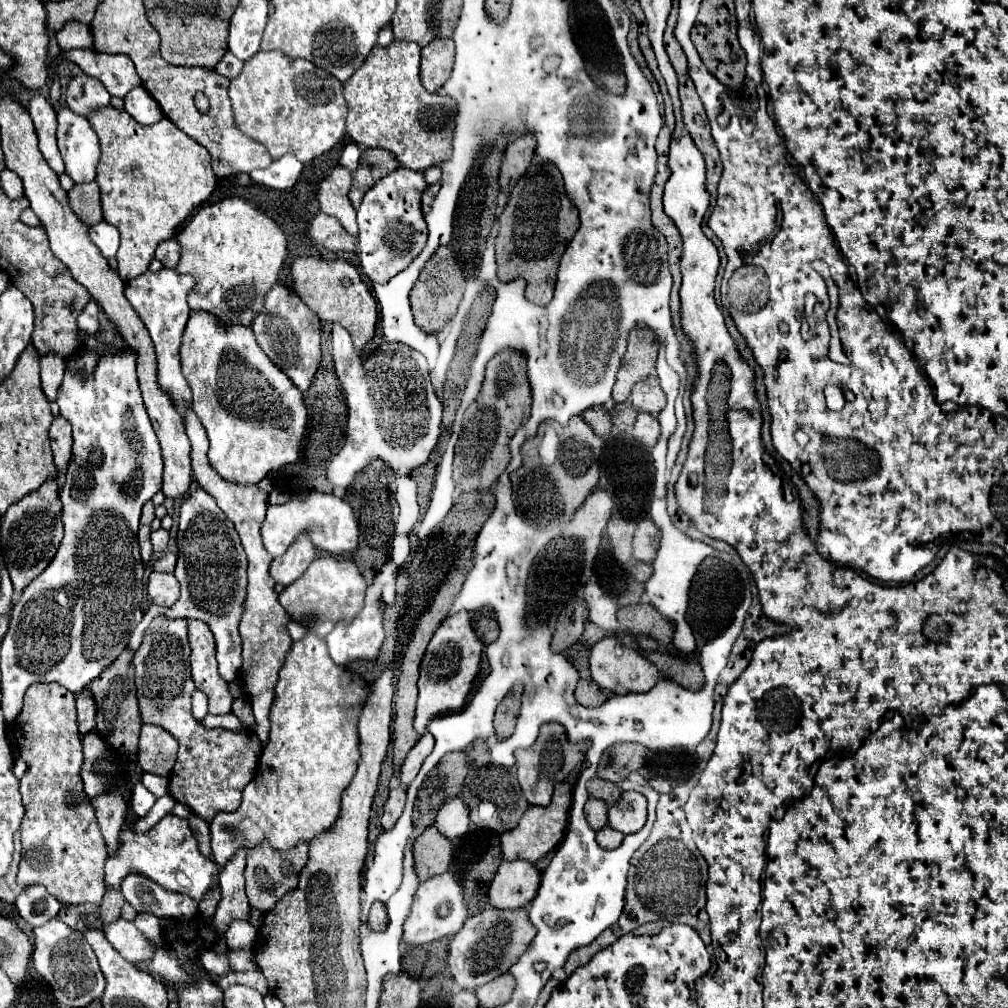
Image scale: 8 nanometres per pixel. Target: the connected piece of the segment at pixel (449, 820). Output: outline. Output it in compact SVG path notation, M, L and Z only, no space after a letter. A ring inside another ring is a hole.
M460 798L456 800L450 800L446 802L438 814L436 814L436 822L434 826L438 828L438 832L442 836L446 836L450 842L460 842L460 838L468 832L468 812L466 812L466 806L462 804Z

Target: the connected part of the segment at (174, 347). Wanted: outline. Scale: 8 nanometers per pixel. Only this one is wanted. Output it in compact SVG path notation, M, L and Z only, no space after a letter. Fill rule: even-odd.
M162 268L158 272L144 272L128 280L124 286L126 300L136 310L146 330L150 332L150 338L156 348L156 362L160 358L180 358L178 348L182 342L182 332L188 322L188 314L190 314L186 294L192 290L192 286L194 286L194 278L190 274L178 274L176 270L168 270L168 268Z

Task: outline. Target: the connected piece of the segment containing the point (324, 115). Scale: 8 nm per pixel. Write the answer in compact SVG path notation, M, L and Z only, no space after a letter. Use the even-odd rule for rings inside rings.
M260 50L246 60L242 72L230 80L228 94L236 126L248 138L260 142L272 160L294 154L300 162L310 162L340 144L346 134L342 84L302 58L290 58L278 50Z

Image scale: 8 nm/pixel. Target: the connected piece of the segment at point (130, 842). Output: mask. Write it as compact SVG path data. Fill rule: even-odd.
M166 814L158 824L154 824L148 832L138 834L120 834L120 848L114 856L106 860L106 886L118 890L120 882L126 874L138 872L148 876L150 880L158 882L162 888L188 894L196 900L202 898L202 894L212 886L212 876L218 874L218 866L212 860L206 860L196 844L196 838L192 836L192 830L184 818L178 818L174 814Z

